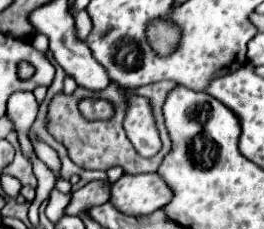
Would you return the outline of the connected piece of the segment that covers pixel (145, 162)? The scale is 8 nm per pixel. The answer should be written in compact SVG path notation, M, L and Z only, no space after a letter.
M158 81L158 83L152 83L152 85L144 85L144 87L136 87L132 89L132 95L144 95L152 101L154 105L154 115L156 115L156 121L158 121L158 129L160 129L160 135L162 135L162 149L158 155L146 159L142 155L138 155L138 151L134 149L134 145L128 141L126 137L126 131L122 127L124 123L124 117L120 117L118 113L108 119L108 121L86 121L80 111L78 111L78 101L82 97L92 97L92 91L74 91L72 95L66 95L64 91L56 93L50 103L48 103L48 113L46 113L46 129L48 133L60 141L66 149L68 149L68 155L70 159L82 167L82 169L100 169L100 171L106 171L110 167L116 167L120 165L126 173L130 175L136 175L136 173L150 173L150 171L156 171L160 167L160 161L166 157L166 153L172 149L172 139L168 135L168 129L164 125L164 119L162 119L162 105L168 97L168 93L172 89L176 89L178 83L176 81Z

